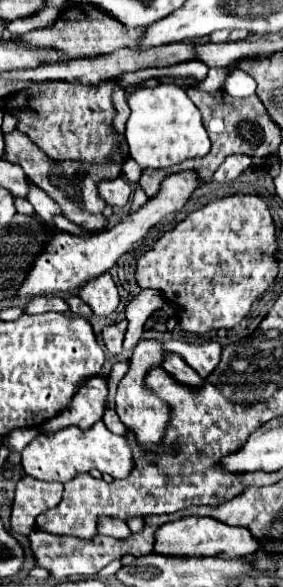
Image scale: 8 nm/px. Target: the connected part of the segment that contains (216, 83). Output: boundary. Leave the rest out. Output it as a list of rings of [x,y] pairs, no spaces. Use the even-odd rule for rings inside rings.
[[[210,68],[210,72],[208,72],[208,76],[202,80],[202,82],[198,82],[198,90],[206,90],[206,92],[218,92],[218,90],[222,90],[222,84],[224,84],[224,80],[226,80],[226,76],[232,72],[234,68]]]

